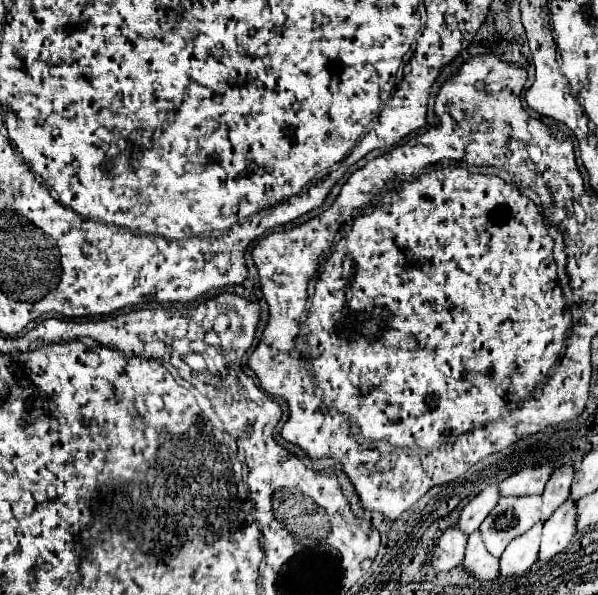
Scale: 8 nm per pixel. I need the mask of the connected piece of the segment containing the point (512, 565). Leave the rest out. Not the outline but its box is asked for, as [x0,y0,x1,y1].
[501,520,543,578]

